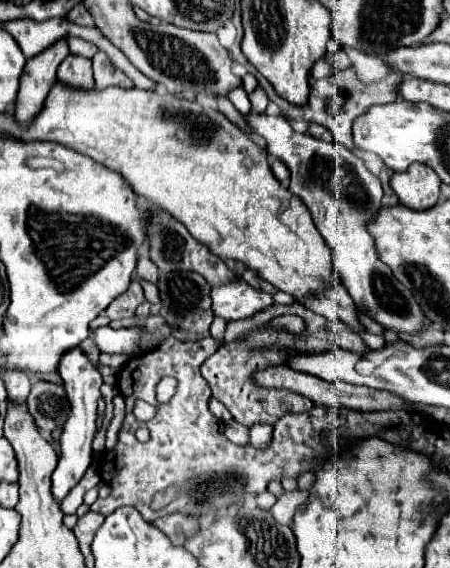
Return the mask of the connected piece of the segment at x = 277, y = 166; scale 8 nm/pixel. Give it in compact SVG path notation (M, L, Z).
M275 160L273 164L271 164L271 170L273 170L273 174L275 174L275 178L281 182L281 186L289 186L289 170L287 170L287 166L281 162L281 160Z

